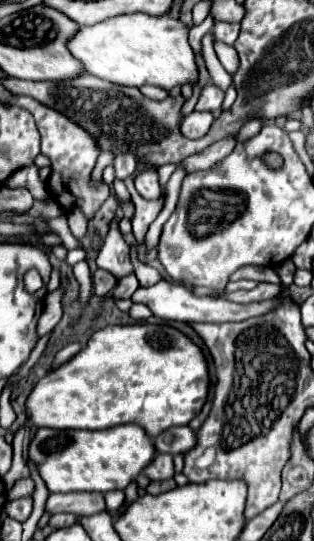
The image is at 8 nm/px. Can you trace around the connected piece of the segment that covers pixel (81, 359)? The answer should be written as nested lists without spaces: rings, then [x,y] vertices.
[[[130,324],[106,326],[92,334],[86,348],[80,350],[70,362],[46,374],[26,400],[30,422],[38,428],[80,428],[80,430],[106,430],[120,424],[138,424],[148,436],[156,438],[172,426],[186,426],[196,418],[208,400],[210,374],[208,362],[202,352],[184,332],[168,324]]]

